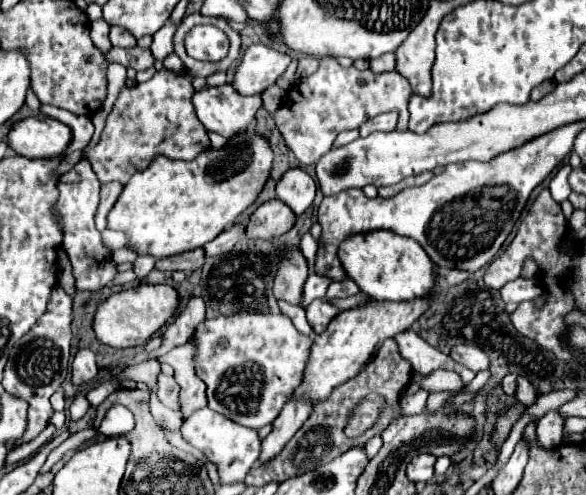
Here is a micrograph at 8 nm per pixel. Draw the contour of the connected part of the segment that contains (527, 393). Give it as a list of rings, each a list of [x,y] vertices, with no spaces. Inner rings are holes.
[[[519,376],[517,378],[517,392],[515,392],[515,398],[527,406],[531,406],[535,400],[537,400],[537,392],[535,392],[535,386],[525,378],[525,376]]]

